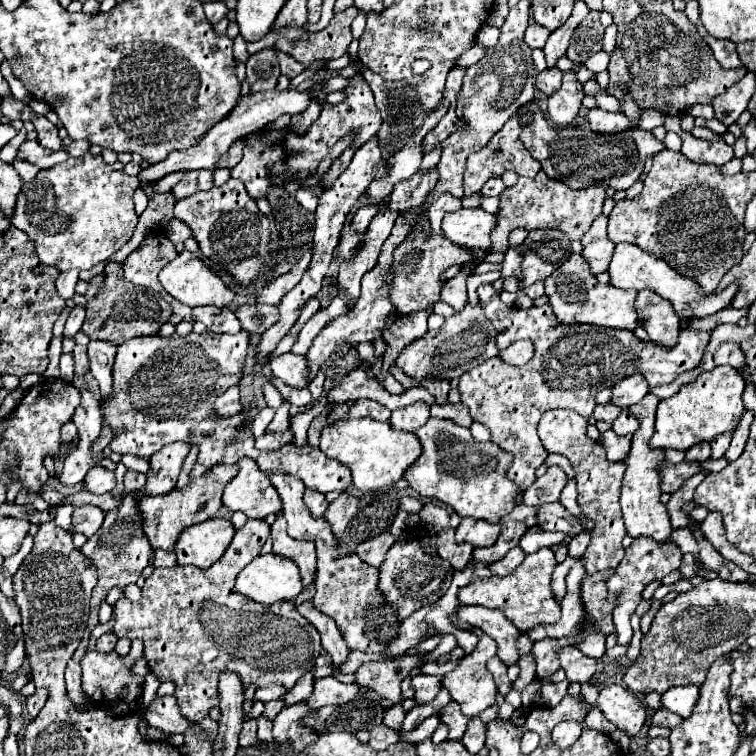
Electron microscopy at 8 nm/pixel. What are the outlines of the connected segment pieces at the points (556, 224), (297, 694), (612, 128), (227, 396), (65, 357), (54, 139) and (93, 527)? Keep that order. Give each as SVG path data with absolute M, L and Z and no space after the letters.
M543 170L535 178L519 178L513 188L507 188L501 194L501 210L497 216L499 226L495 226L493 234L493 252L507 252L507 236L513 228L557 228L563 230L569 240L581 240L593 220L601 216L603 202L607 198L605 192L607 188L603 184L595 184L585 190L571 190L567 184L549 178Z
M307 672L297 684L295 688L283 696L283 704L285 706L291 706L291 704L297 704L297 702L303 702L307 696L311 696L311 690L313 690L313 674Z
M601 108L589 110L587 118L589 118L591 130L597 132L597 134L619 134L619 132L625 132L625 130L633 128L633 124L627 120L625 114L605 112Z
M233 386L215 400L211 416L213 418L227 418L227 416L235 416L235 414L241 414L241 412L243 412L243 406L241 406L241 400L239 400L239 388Z
M61 354L61 378L65 382L71 382L75 378L73 376L73 364L75 364L75 360L71 354Z
M33 116L33 124L35 124L35 130L39 134L39 144L49 148L49 150L59 150L61 148L61 138L59 138L59 128L55 124L51 124L45 116Z
M79 506L73 512L73 532L81 532L91 538L103 524L105 514L95 506Z

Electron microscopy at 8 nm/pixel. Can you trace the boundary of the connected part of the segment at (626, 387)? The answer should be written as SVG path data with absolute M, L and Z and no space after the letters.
M641 374L627 376L613 386L613 404L619 408L629 408L637 404L647 392L649 392L647 380Z

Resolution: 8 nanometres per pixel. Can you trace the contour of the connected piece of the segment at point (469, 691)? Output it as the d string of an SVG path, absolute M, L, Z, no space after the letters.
M483 634L483 636L479 636L479 644L473 650L473 654L465 656L453 672L443 676L443 688L449 690L451 698L461 706L461 712L469 718L477 718L483 710L487 710L489 706L493 706L497 702L497 686L493 682L491 672L485 668L485 662L493 656L495 656L495 640L487 634Z

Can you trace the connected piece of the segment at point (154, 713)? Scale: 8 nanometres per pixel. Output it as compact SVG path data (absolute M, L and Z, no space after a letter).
M175 696L155 698L145 710L145 720L149 726L159 728L165 734L185 734L189 728L189 722L179 714Z

